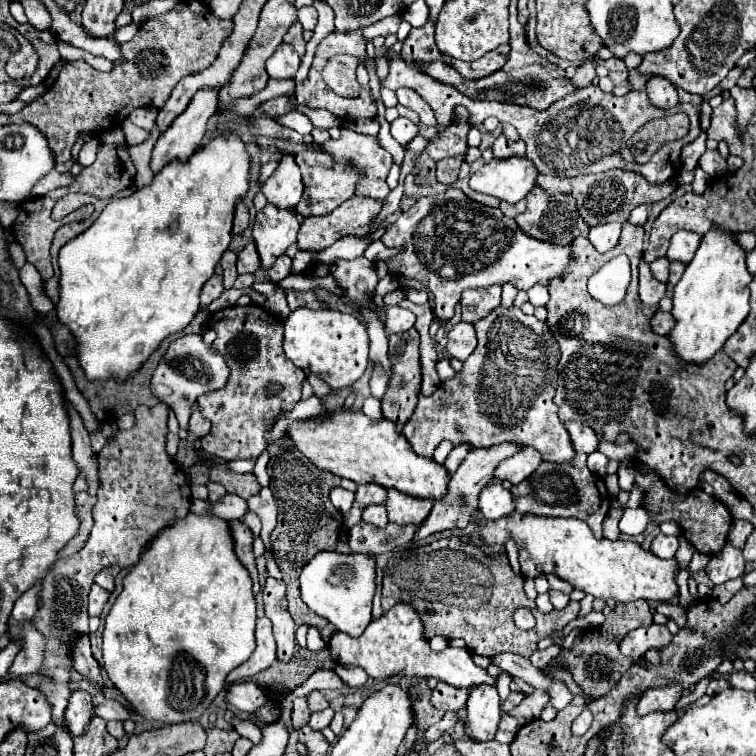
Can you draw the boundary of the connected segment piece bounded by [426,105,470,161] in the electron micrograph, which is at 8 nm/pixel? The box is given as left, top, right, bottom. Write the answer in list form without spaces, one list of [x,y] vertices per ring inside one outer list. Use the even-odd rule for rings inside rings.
[[[456,107],[454,111],[454,123],[450,123],[444,131],[438,131],[432,139],[428,139],[428,147],[426,153],[434,159],[440,161],[444,157],[452,157],[452,155],[462,155],[468,145],[466,145],[466,133],[470,129],[470,113],[466,111],[466,107]]]

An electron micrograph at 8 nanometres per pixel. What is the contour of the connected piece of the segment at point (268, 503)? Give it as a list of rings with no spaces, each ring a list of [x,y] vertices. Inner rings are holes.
[[[262,487],[254,497],[248,499],[248,507],[258,513],[260,521],[262,521],[262,531],[260,531],[260,537],[262,541],[266,543],[266,549],[270,549],[270,543],[268,543],[268,537],[272,533],[272,529],[276,527],[276,501],[272,497],[272,491],[270,487]]]

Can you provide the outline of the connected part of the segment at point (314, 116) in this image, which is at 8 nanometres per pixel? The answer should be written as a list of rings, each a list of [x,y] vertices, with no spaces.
[[[291,97],[292,104],[301,113],[306,114],[306,116],[312,121],[312,124],[316,128],[330,129],[335,126],[340,126],[341,119],[334,116],[330,111],[325,109],[311,109],[304,105],[297,103],[295,98]]]

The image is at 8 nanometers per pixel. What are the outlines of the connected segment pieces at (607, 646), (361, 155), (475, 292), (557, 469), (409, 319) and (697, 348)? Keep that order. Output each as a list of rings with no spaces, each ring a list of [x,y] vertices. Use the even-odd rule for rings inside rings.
[[[638,599],[632,603],[616,603],[616,607],[606,615],[606,621],[600,627],[588,629],[584,633],[582,643],[578,647],[574,647],[574,651],[558,655],[562,659],[566,659],[570,673],[574,675],[574,681],[578,683],[578,687],[582,689],[582,693],[586,697],[598,699],[598,697],[606,695],[618,683],[618,679],[628,671],[628,667],[634,661],[620,653],[620,641],[624,639],[626,633],[630,633],[642,625],[652,625],[652,613],[650,613],[650,607],[646,601]]]
[[[342,127],[340,139],[338,141],[330,139],[328,143],[324,143],[324,149],[334,157],[336,163],[354,165],[354,167],[358,167],[358,169],[364,171],[366,177],[362,179],[362,183],[358,183],[358,193],[356,195],[374,197],[374,199],[386,199],[386,195],[390,193],[390,187],[386,185],[386,177],[388,177],[388,171],[392,167],[392,155],[378,143],[378,137],[362,135],[362,133],[356,133],[354,129]]]
[[[500,285],[488,289],[466,289],[460,299],[462,321],[474,323],[484,315],[488,315],[494,307],[500,305],[500,293],[502,293]]]
[[[582,453],[574,457],[574,463],[542,463],[534,475],[512,487],[512,499],[520,513],[582,519],[590,525],[598,539],[602,539],[602,521],[610,509],[604,479],[586,467],[586,455]]]
[[[384,305],[382,309],[386,313],[386,331],[388,331],[388,335],[392,335],[392,333],[404,333],[416,321],[414,313],[404,309],[404,307],[398,307],[398,305],[396,307],[388,307],[388,305]]]
[[[714,225],[702,237],[694,259],[686,265],[682,279],[674,287],[672,315],[676,325],[668,333],[680,359],[686,363],[708,361],[718,349],[722,349],[724,341],[750,313],[748,285],[754,275],[746,269],[746,255],[748,253],[740,247],[734,231],[724,229],[722,225]]]

